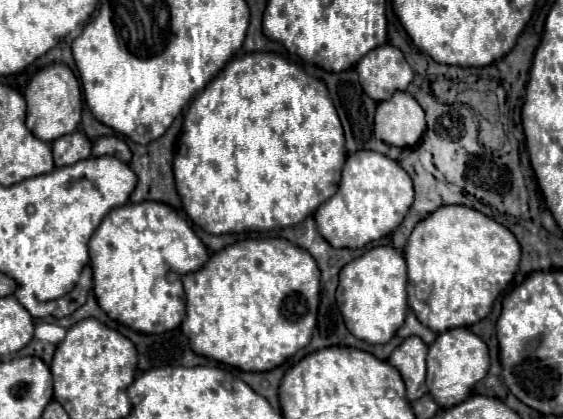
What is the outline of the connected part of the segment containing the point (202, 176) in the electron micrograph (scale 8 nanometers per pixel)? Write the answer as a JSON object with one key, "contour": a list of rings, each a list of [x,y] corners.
{"contour":[[[252,52],[252,54],[244,54],[240,58],[230,60],[216,78],[212,78],[206,88],[194,98],[194,102],[190,104],[188,114],[184,116],[184,128],[182,128],[182,136],[178,140],[176,146],[176,154],[174,154],[174,178],[176,178],[176,188],[178,194],[182,198],[182,206],[186,210],[186,214],[190,216],[190,220],[204,228],[210,234],[226,234],[226,232],[244,232],[244,230],[272,230],[272,228],[286,228],[286,226],[296,226],[300,224],[306,216],[314,214],[314,210],[326,202],[326,198],[330,198],[330,194],[334,194],[334,190],[338,188],[340,182],[340,170],[342,164],[346,160],[346,148],[344,148],[344,130],[340,124],[340,118],[336,116],[334,104],[328,96],[328,90],[322,82],[318,80],[310,80],[310,74],[306,74],[300,66],[290,64],[288,60],[284,60],[278,54],[272,52]]]}

